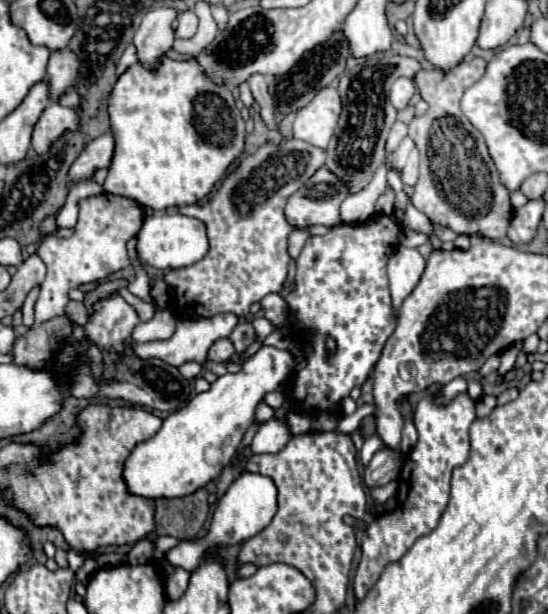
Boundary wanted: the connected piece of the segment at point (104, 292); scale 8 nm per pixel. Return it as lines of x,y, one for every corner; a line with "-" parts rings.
112,280
112,282
104,282
100,284
96,290
92,290
90,294
86,294
86,300
84,300
84,306
88,310
88,314
92,314
92,306
96,304
96,300
106,300
108,296
116,294
120,288
128,286
126,280

